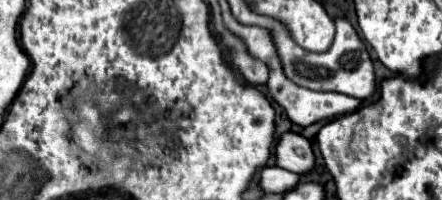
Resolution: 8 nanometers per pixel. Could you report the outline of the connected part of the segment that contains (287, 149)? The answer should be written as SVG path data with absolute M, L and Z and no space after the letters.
M285 133L277 145L277 165L299 175L311 171L315 155L309 139L299 133Z

